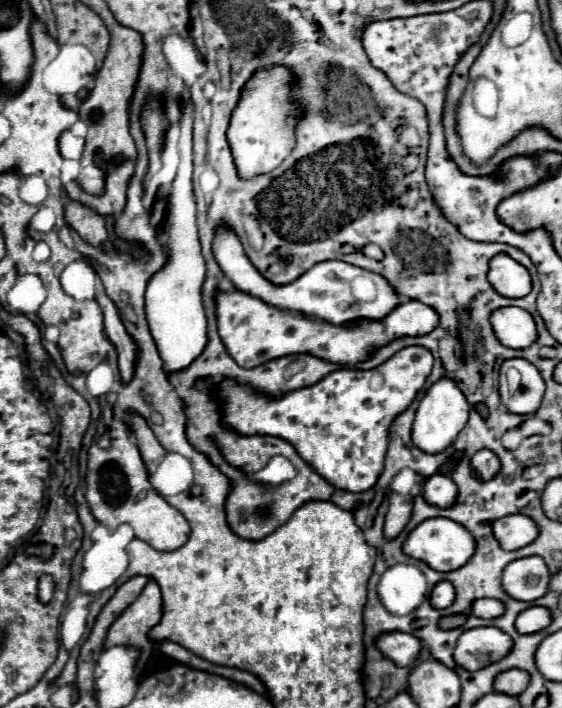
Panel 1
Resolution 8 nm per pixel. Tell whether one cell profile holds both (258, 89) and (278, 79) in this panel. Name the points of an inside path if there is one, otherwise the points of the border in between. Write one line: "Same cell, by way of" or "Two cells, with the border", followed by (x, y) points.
Same cell, by way of (268, 85)

